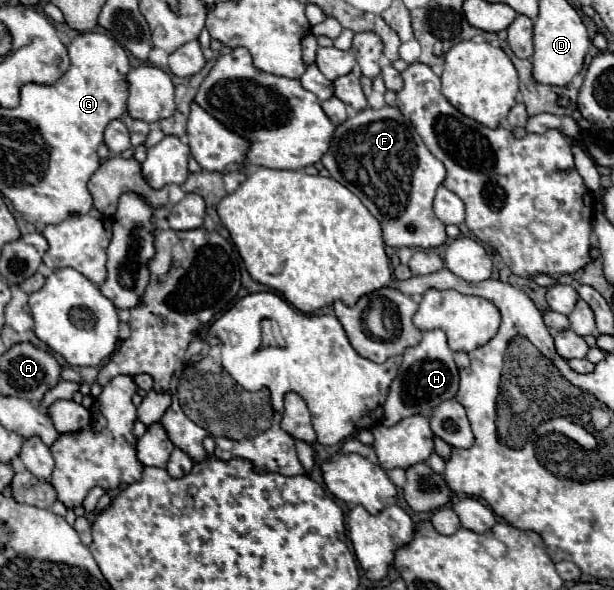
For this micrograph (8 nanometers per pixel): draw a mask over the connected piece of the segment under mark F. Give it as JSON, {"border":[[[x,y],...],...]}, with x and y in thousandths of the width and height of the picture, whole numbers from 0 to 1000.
{"border":[[[630,176],[617,186],[598,180],[594,186],[565,200],[559,210],[552,210],[546,217],[542,234],[539,234],[539,247],[526,261],[523,275],[536,288],[539,302],[546,302],[552,312],[568,319],[598,349],[598,356],[617,373],[617,380],[624,386],[624,407],[630,417],[708,420],[728,407],[725,380],[702,356],[708,322],[725,302],[725,281],[699,258],[699,251],[692,247],[692,241],[679,227],[669,203],[660,200],[647,180]]]}

